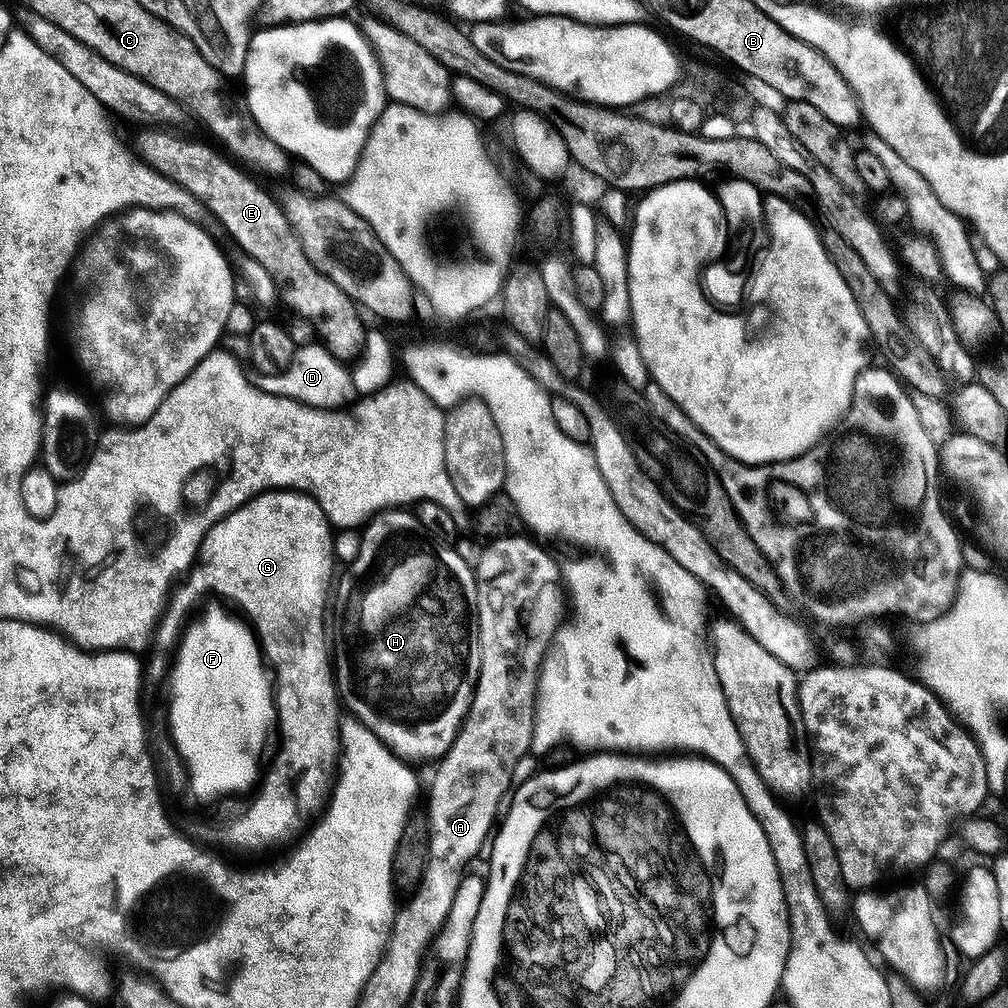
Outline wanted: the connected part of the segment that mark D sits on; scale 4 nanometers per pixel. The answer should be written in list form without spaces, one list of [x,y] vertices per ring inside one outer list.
[[[313,342],[297,347],[289,357],[288,365],[277,372],[258,372],[252,381],[264,393],[290,397],[314,408],[340,410],[347,407],[357,395],[352,372],[337,360],[325,346]]]

